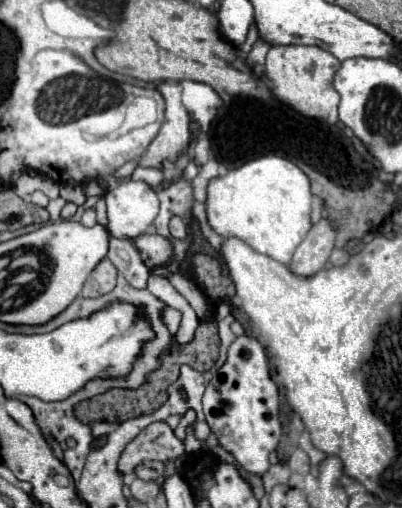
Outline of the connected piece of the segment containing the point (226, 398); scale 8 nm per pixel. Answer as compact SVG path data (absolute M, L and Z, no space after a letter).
M246 334L232 342L224 366L206 386L202 404L206 422L216 434L220 446L230 452L246 472L264 476L270 468L268 456L272 450L276 450L282 438L282 426L278 388L270 378L268 358L260 342Z

